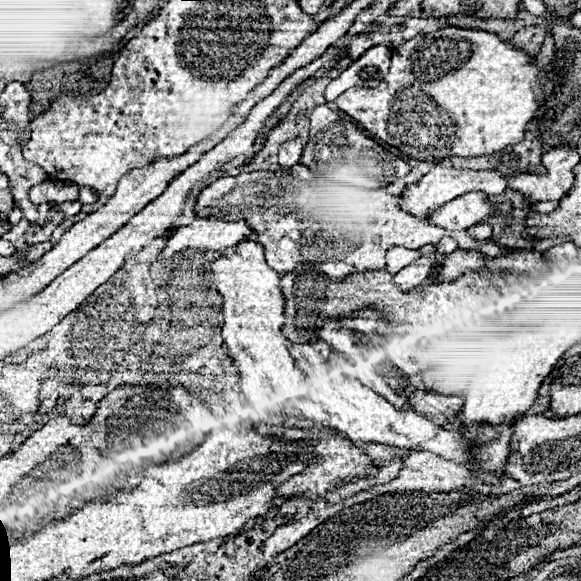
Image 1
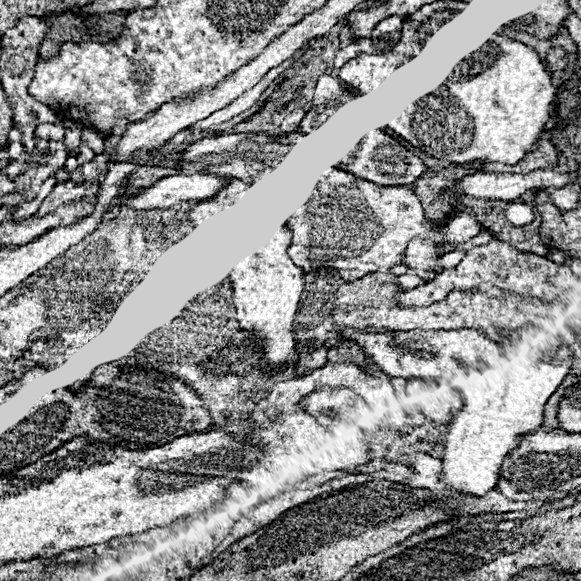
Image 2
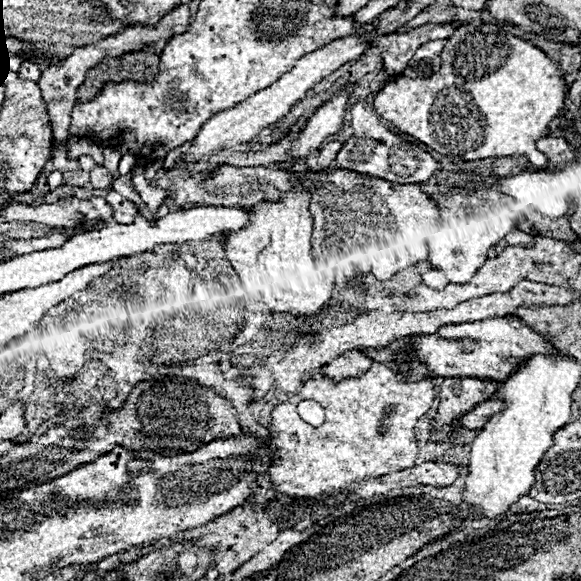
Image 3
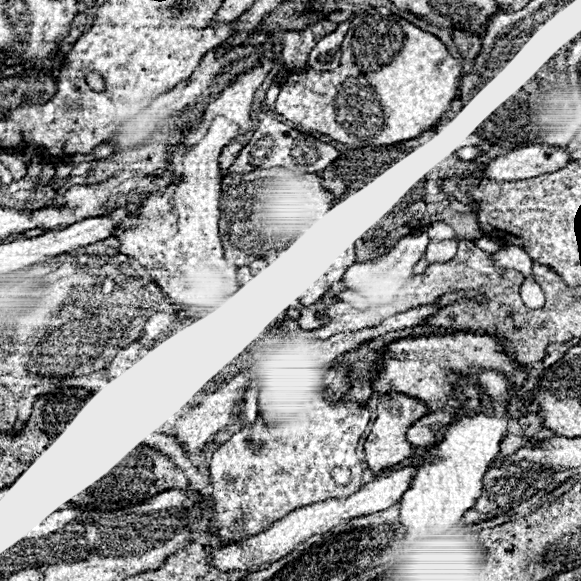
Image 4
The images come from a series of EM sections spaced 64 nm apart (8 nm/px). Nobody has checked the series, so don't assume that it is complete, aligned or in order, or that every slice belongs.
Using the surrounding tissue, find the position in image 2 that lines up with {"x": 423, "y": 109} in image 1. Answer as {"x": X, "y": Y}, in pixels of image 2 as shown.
{"x": 450, "y": 108}

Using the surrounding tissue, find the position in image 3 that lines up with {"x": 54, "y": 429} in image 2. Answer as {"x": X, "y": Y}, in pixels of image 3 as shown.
{"x": 96, "y": 436}

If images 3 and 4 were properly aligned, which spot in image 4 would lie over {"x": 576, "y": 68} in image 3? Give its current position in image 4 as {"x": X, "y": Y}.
{"x": 476, "y": 47}

